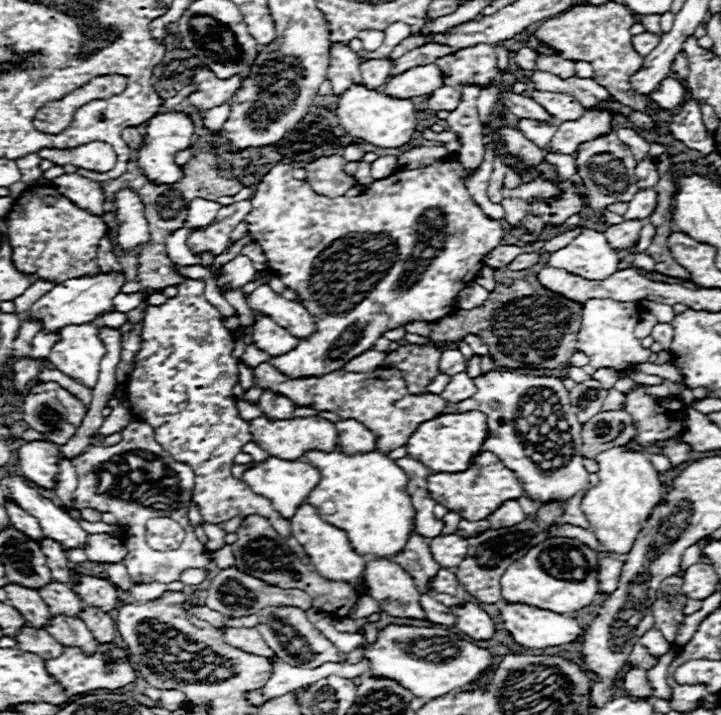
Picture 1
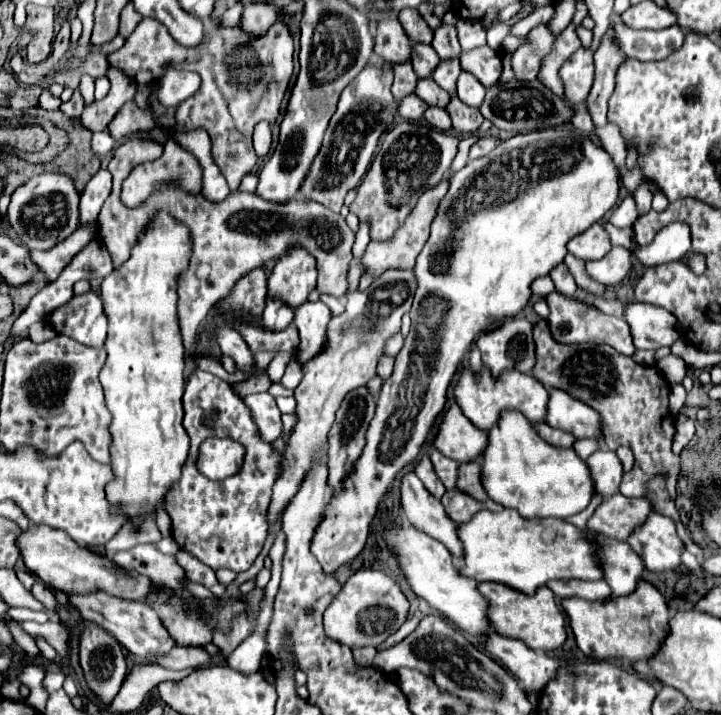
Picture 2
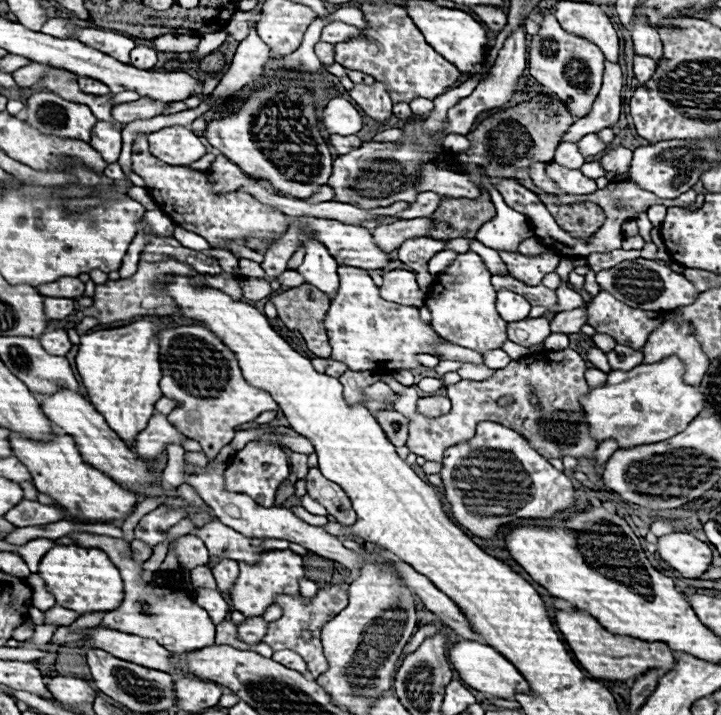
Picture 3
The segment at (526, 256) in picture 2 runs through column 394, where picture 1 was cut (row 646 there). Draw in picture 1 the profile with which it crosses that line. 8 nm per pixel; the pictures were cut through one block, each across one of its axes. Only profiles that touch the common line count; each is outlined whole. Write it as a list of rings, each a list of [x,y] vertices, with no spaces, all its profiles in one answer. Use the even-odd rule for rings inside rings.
[[[388,624],[378,630],[374,644],[362,640],[364,658],[370,660],[370,674],[382,678],[394,678],[398,684],[406,686],[416,698],[438,698],[452,690],[460,690],[474,682],[486,668],[490,668],[492,654],[472,642],[462,640],[458,634],[440,628],[416,628]]]

